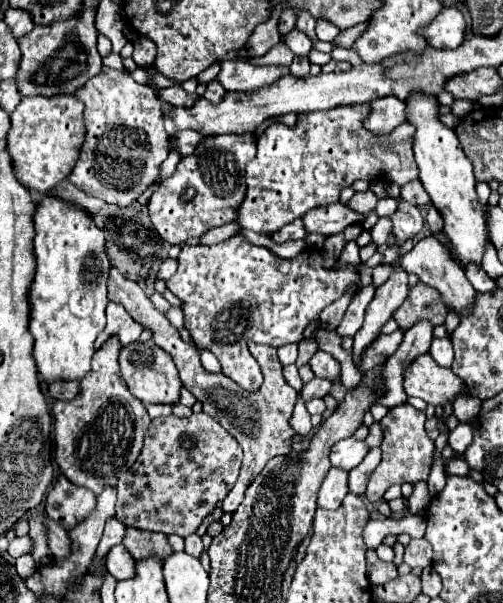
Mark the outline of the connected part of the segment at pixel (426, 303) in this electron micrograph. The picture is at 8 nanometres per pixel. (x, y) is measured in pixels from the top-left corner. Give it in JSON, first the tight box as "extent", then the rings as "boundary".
{"extent":[393,283,447,331],"boundary":[[[417,283],[409,291],[405,305],[401,305],[401,309],[397,309],[393,313],[393,317],[403,331],[413,327],[417,321],[429,321],[433,327],[437,327],[437,325],[445,323],[447,307],[437,289],[433,289],[425,283]]]}

